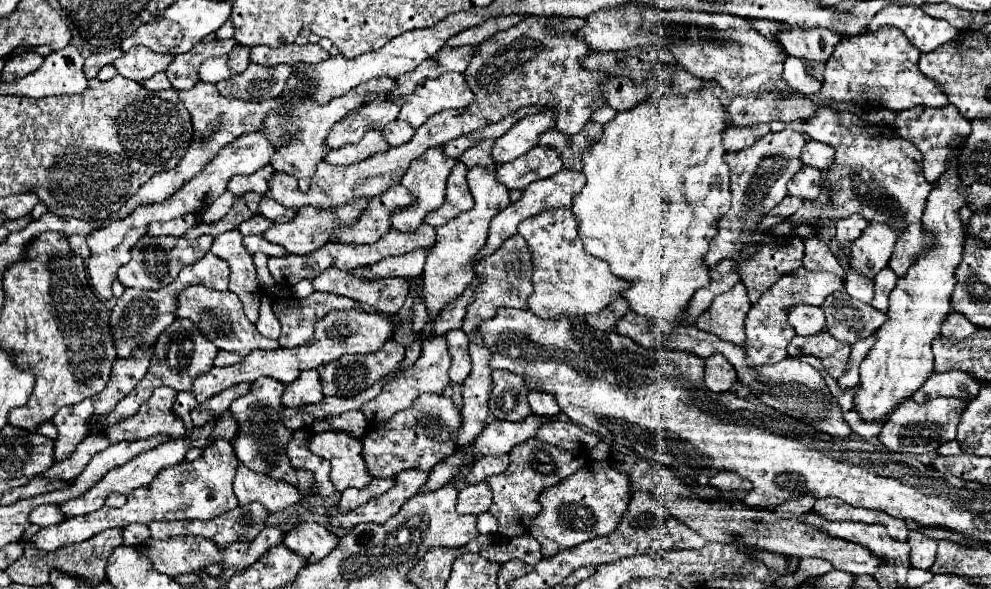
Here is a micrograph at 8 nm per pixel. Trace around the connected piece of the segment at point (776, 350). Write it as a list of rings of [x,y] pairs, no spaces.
[[[797,268],[791,274],[783,276],[775,286],[771,286],[757,304],[751,306],[747,318],[745,318],[745,352],[747,352],[747,366],[759,366],[759,364],[775,364],[787,358],[787,344],[796,335],[793,326],[787,322],[787,310],[795,304],[795,300],[805,300],[805,304],[821,306],[823,300],[835,292],[843,290],[843,280],[829,272],[811,272],[805,268]]]

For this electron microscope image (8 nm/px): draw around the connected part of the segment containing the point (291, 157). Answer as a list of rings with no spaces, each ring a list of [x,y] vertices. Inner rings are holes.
[[[377,78],[377,80],[373,80],[373,82],[359,84],[355,90],[351,90],[351,92],[347,92],[345,96],[335,98],[335,100],[323,104],[323,106],[319,106],[319,104],[315,106],[313,102],[303,100],[303,102],[299,102],[299,106],[293,106],[291,114],[283,114],[283,116],[269,114],[269,116],[265,118],[265,124],[263,124],[261,130],[265,132],[265,136],[267,136],[271,142],[279,144],[279,142],[281,142],[281,134],[287,132],[287,130],[289,130],[291,134],[295,134],[295,140],[293,140],[291,144],[279,144],[279,146],[277,146],[277,154],[271,158],[271,166],[273,166],[277,172],[285,172],[285,174],[295,176],[295,178],[299,180],[299,190],[301,190],[301,192],[307,192],[307,190],[309,190],[309,184],[311,184],[311,178],[313,178],[313,174],[315,174],[317,164],[319,164],[319,162],[327,156],[327,152],[329,152],[329,146],[325,146],[325,140],[327,140],[327,134],[331,132],[331,126],[333,126],[335,122],[339,122],[341,118],[345,118],[351,110],[355,110],[355,108],[363,102],[363,96],[365,96],[367,92],[389,92],[389,90],[393,90],[393,88],[395,88],[395,80],[391,80],[391,78]]]

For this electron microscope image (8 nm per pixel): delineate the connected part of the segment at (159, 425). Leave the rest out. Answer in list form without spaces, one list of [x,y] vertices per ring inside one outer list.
[[[159,388],[151,394],[151,398],[139,408],[137,414],[131,418],[125,418],[123,422],[115,426],[107,426],[105,436],[109,438],[109,444],[117,442],[131,442],[131,440],[145,440],[157,434],[163,436],[183,436],[185,424],[183,420],[173,412],[177,392],[171,388]]]

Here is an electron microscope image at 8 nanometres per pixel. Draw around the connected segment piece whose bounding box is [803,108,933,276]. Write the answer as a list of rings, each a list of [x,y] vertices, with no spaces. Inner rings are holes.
[[[819,108],[817,114],[803,124],[803,132],[813,140],[835,148],[835,164],[827,172],[825,186],[831,190],[833,210],[819,216],[817,226],[829,226],[831,220],[861,212],[869,222],[887,222],[903,232],[897,238],[889,266],[897,276],[903,276],[915,256],[931,246],[931,236],[921,230],[921,214],[925,200],[933,190],[923,176],[921,152],[901,136],[895,136],[885,126],[871,126],[857,114]]]

